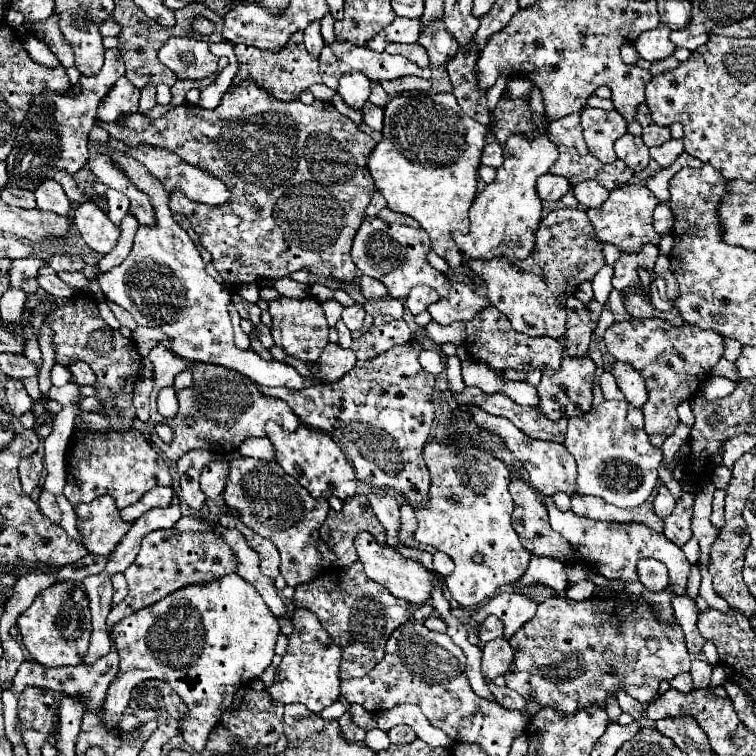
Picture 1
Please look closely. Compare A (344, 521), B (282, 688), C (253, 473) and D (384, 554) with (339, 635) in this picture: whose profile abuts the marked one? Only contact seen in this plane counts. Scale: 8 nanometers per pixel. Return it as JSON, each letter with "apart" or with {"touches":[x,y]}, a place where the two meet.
{"A":{"touches":[348,566]},"B":{"touches":[328,635]},"C":{"touches":[309,581]},"D":{"touches":[380,584]}}

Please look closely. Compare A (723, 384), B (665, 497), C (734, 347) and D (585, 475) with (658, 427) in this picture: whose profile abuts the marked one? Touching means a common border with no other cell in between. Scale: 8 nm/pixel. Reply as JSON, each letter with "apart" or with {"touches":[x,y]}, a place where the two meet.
{"A":{"touches":[704,382]},"B":"apart","C":{"touches":[723,347]},"D":{"touches":[648,439]}}

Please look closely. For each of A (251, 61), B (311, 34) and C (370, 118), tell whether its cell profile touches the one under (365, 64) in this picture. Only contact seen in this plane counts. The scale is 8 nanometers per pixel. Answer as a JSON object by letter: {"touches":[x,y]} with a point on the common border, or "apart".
{"A":{"touches":[318,71]},"B":{"touches":[320,51]},"C":"apart"}

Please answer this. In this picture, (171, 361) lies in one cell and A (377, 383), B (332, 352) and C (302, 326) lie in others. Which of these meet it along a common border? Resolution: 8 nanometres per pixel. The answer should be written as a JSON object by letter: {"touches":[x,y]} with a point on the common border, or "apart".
{"A":{"touches":[280,399]},"B":"apart","C":"apart"}

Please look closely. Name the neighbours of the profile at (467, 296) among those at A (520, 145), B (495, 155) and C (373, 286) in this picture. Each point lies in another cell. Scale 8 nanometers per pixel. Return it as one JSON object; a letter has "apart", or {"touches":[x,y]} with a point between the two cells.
{"A":{"touches":[471,283]},"B":"apart","C":"apart"}

